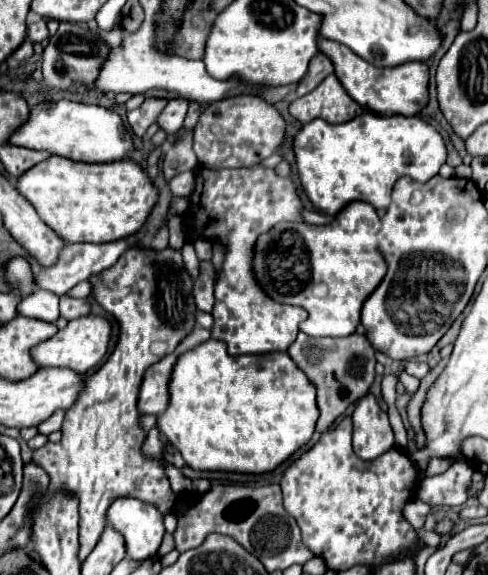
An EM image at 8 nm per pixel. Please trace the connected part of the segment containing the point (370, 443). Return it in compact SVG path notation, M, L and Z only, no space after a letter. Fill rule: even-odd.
M373 394L365 396L353 416L353 450L363 460L375 460L395 446L395 436L387 414L379 408Z

